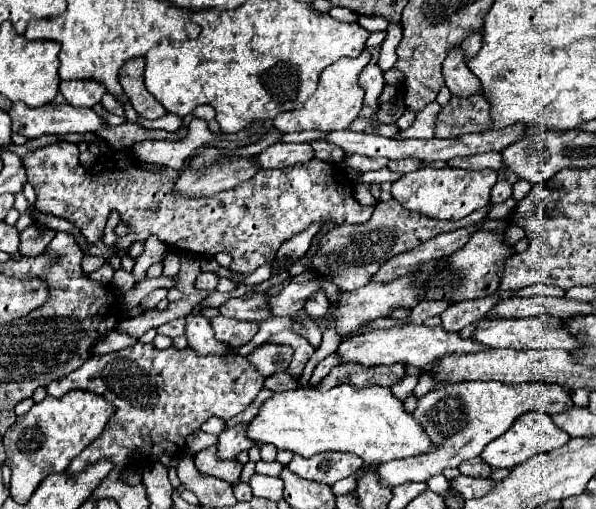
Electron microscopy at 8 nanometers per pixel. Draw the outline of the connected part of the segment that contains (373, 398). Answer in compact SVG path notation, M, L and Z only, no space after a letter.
M335 386L329 392L311 388L277 392L249 422L247 436L257 444L269 442L279 450L291 450L307 458L331 450L351 452L363 458L365 466L437 450L437 444L431 442L423 426L415 422L413 414L409 414L403 402L385 386Z

